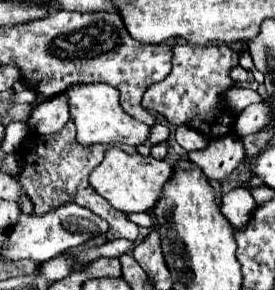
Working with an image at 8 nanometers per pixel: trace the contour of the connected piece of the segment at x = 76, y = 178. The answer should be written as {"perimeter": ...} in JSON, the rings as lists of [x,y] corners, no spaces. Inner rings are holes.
{"perimeter":[[[70,120],[60,132],[54,134],[30,134],[26,138],[26,146],[22,148],[22,162],[24,168],[18,176],[18,180],[24,184],[26,192],[30,194],[34,202],[34,212],[38,216],[48,214],[54,208],[60,208],[66,202],[74,202],[78,206],[86,206],[94,210],[100,218],[104,218],[110,224],[108,232],[120,232],[120,238],[126,238],[130,242],[136,240],[138,236],[138,226],[128,220],[128,214],[122,214],[120,210],[114,210],[96,190],[92,190],[88,176],[90,172],[102,162],[104,154],[108,152],[110,146],[80,146],[76,142],[76,126]]]}

